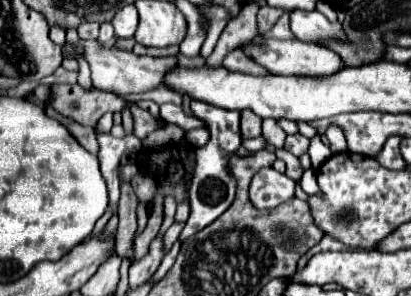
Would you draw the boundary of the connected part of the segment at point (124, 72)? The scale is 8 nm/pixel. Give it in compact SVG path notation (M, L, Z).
M81 41L85 59L91 65L91 79L93 85L101 91L111 91L115 95L131 95L131 93L145 93L165 85L163 75L169 73L177 65L177 57L147 57L147 55L133 55L129 51L121 51L115 47L99 47L97 41Z

